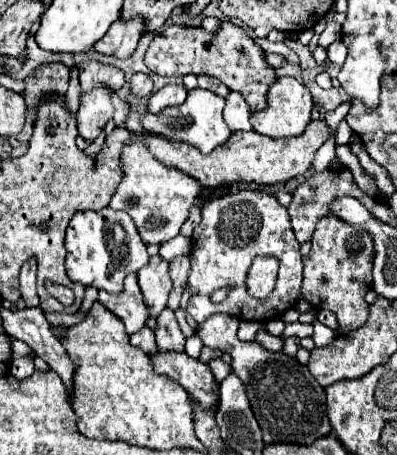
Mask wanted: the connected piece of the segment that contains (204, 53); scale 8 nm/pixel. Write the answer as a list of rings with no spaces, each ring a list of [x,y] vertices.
[[[220,22],[220,30],[216,34],[182,24],[168,26],[162,34],[154,36],[146,52],[146,66],[160,76],[214,76],[230,90],[240,92],[252,112],[260,112],[268,106],[268,88],[276,80],[276,68],[266,62],[262,46],[258,46],[244,28],[234,26],[232,22]]]

